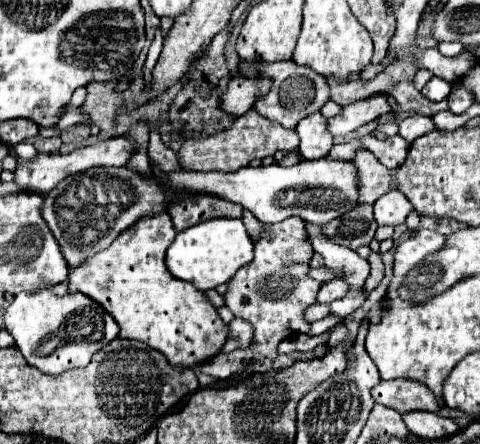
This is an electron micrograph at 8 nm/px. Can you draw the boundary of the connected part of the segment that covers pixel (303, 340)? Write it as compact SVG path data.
M332 329L324 332L322 335L310 337L306 334L296 334L285 338L278 345L278 351L281 353L291 353L293 351L311 351L318 345L326 345Z

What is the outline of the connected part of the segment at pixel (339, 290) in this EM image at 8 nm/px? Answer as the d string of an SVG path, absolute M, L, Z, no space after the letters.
M328 281L328 283L322 283L316 301L318 303L332 303L334 299L344 297L344 295L346 295L346 283L344 281Z

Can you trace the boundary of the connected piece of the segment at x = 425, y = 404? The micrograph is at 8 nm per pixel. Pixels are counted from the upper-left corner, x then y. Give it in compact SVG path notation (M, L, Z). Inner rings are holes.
M394 379L394 381L380 381L372 389L372 397L376 403L390 407L398 413L408 411L434 411L438 413L442 407L434 401L434 395L424 385L418 385L416 381L406 379Z

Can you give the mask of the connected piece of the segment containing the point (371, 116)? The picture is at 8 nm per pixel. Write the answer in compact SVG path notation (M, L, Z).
M388 91L386 93L376 93L368 99L360 99L352 105L346 105L342 107L342 111L328 119L328 129L330 133L336 137L336 135L348 135L352 131L356 131L358 127L390 113L390 105L388 105Z

